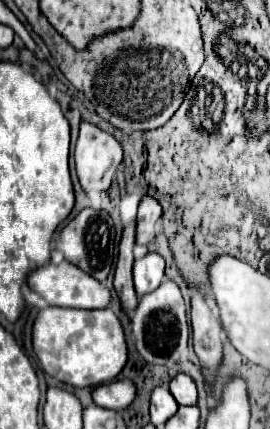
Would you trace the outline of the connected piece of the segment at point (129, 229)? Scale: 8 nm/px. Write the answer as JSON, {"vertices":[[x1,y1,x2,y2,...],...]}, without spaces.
{"vertices":[[131,222,123,228,123,236,121,236,121,244,119,244,119,260,117,260,117,268,115,268,115,280,113,280,115,292,121,298,125,312,133,312,133,308,137,306,137,294,133,288,133,276,131,276,133,246,135,246,135,222]]}

